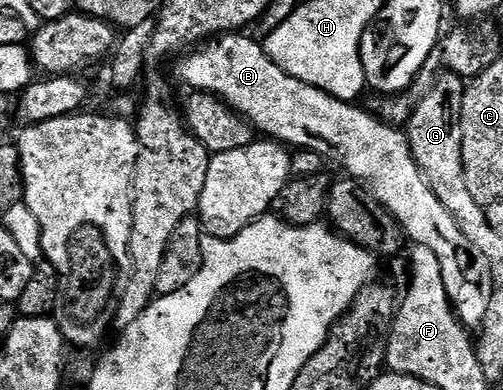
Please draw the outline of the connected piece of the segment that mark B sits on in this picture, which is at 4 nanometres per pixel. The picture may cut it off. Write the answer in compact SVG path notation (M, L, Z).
M226 33L214 38L182 54L182 59L173 67L173 75L193 91L218 95L260 134L262 131L265 134L262 136L289 149L314 151L326 160L333 162L334 159L348 178L369 188L369 192L397 218L397 224L412 242L414 239L417 247L426 247L435 253L450 300L458 301L464 295L475 294L474 252L467 237L463 237L463 229L459 229L455 217L447 213L443 201L435 197L425 174L413 159L406 132L385 122L372 110L357 107L361 105L356 102L337 99L323 89L291 77L275 65L264 46L253 39L248 39L245 33Z

